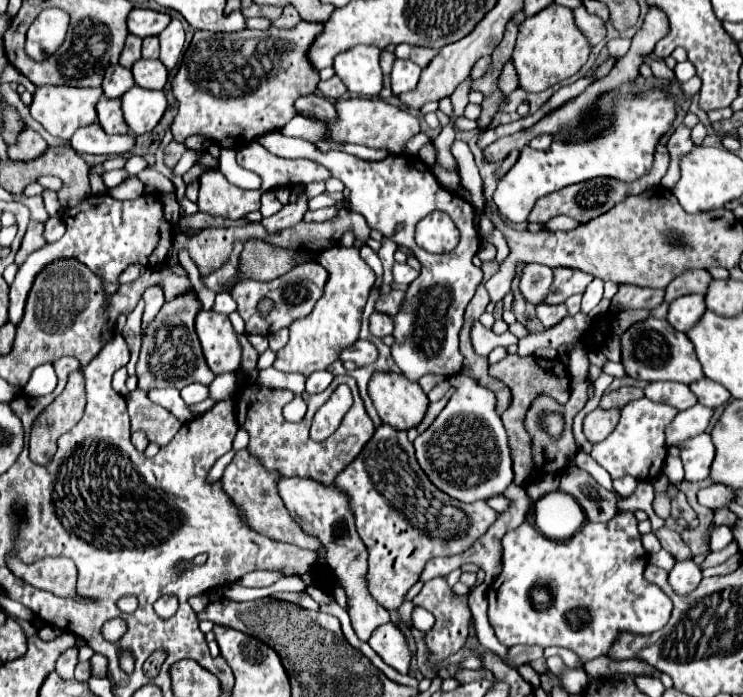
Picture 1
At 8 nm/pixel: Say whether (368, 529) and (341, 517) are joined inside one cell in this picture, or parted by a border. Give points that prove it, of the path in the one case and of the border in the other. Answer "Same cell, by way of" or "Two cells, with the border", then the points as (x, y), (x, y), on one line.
Two cells, with the border (333, 484), (335, 488), (340, 490), (340, 493), (347, 495), (351, 512), (355, 517), (355, 528), (368, 552), (368, 569)

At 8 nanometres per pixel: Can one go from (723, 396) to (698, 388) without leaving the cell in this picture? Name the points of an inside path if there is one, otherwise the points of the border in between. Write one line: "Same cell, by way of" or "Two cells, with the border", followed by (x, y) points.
Same cell, by way of (722, 394)

